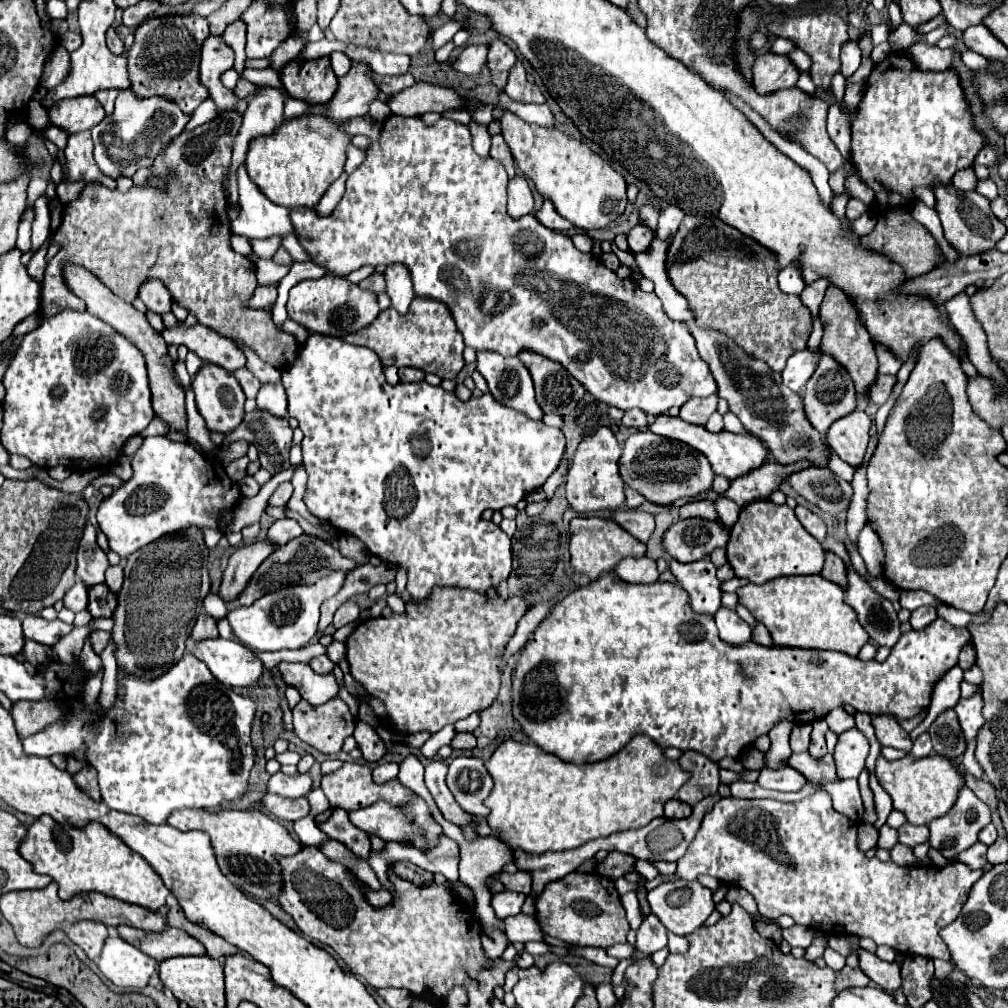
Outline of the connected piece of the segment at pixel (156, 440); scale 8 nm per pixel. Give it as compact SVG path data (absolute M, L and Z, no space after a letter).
M166 436L144 438L132 456L134 476L112 496L104 498L98 508L98 524L110 542L110 550L122 558L158 540L164 534L184 530L188 526L218 528L222 512L236 506L240 498L234 484L220 462L204 458L190 442L172 442Z

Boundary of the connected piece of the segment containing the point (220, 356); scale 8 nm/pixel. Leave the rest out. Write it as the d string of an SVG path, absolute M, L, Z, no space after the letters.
M178 322L178 326L174 328L164 328L162 336L166 344L178 344L178 346L184 344L204 362L216 364L228 372L244 368L246 364L244 352L230 338L220 336L218 332L214 332L204 324L186 326L184 322Z

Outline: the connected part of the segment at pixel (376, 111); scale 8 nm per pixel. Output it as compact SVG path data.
M377 99L370 104L368 115L373 120L382 122L391 115L391 112L387 104Z

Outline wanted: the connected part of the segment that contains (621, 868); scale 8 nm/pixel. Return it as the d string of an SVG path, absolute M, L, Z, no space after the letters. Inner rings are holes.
M610 852L602 862L596 862L596 872L616 880L628 872L634 872L634 858L620 852Z

